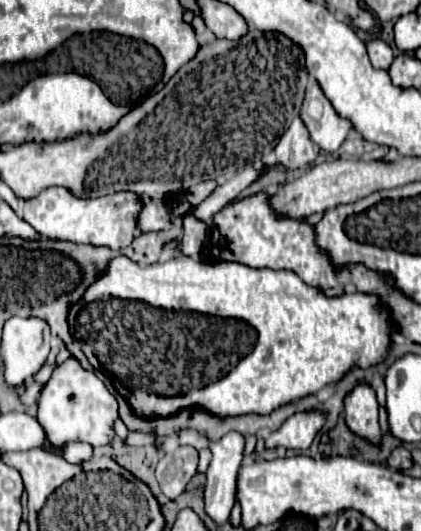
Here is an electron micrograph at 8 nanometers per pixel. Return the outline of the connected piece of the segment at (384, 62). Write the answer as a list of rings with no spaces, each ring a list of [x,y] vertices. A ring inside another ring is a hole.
[[[374,38],[374,40],[366,42],[366,48],[368,48],[368,56],[370,56],[370,62],[374,68],[380,68],[380,70],[390,68],[394,54],[392,54],[392,48],[382,38]]]

